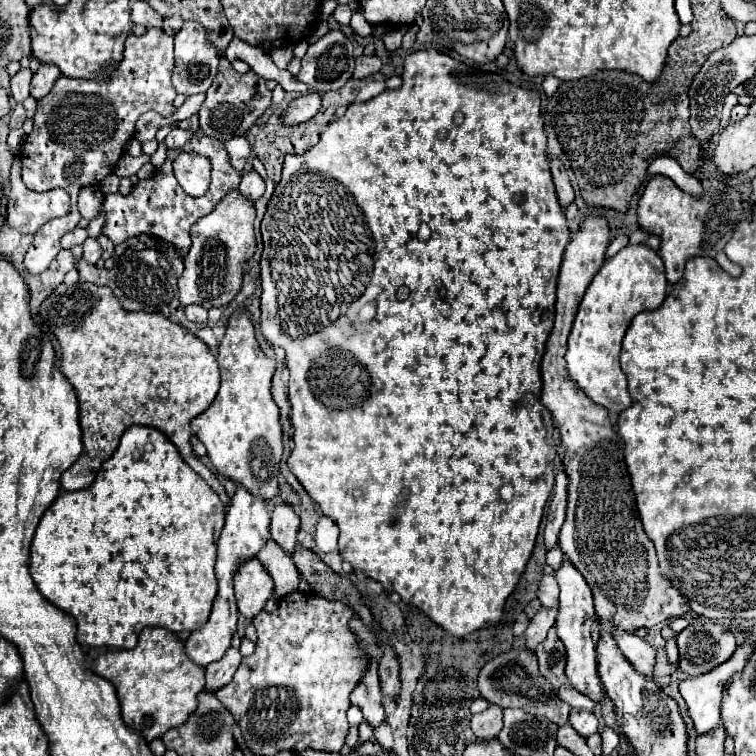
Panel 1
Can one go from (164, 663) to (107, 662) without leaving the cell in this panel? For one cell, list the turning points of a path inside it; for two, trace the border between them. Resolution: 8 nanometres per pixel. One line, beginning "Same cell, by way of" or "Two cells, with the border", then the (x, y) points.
Same cell, by way of (148, 660)

